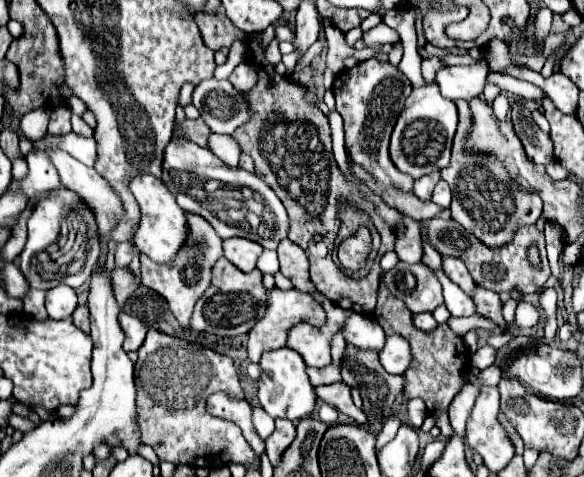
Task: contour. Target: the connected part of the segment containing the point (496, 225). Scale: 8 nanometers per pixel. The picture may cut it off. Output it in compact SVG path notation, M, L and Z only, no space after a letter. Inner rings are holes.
M455 102L459 108L459 128L453 140L453 154L451 154L451 164L447 170L441 170L441 178L445 182L449 182L451 190L453 190L453 202L451 202L451 216L453 220L457 220L465 230L469 230L469 234L477 236L481 242L485 242L489 248L497 248L503 246L505 242L513 240L513 234L525 226L525 224L535 224L537 218L541 216L543 210L543 202L537 194L527 192L515 178L509 176L509 172L499 172L499 178L493 176L493 164L497 164L497 160L493 162L493 154L471 154L465 152L465 140L471 134L471 124L473 124L473 114L467 102Z

